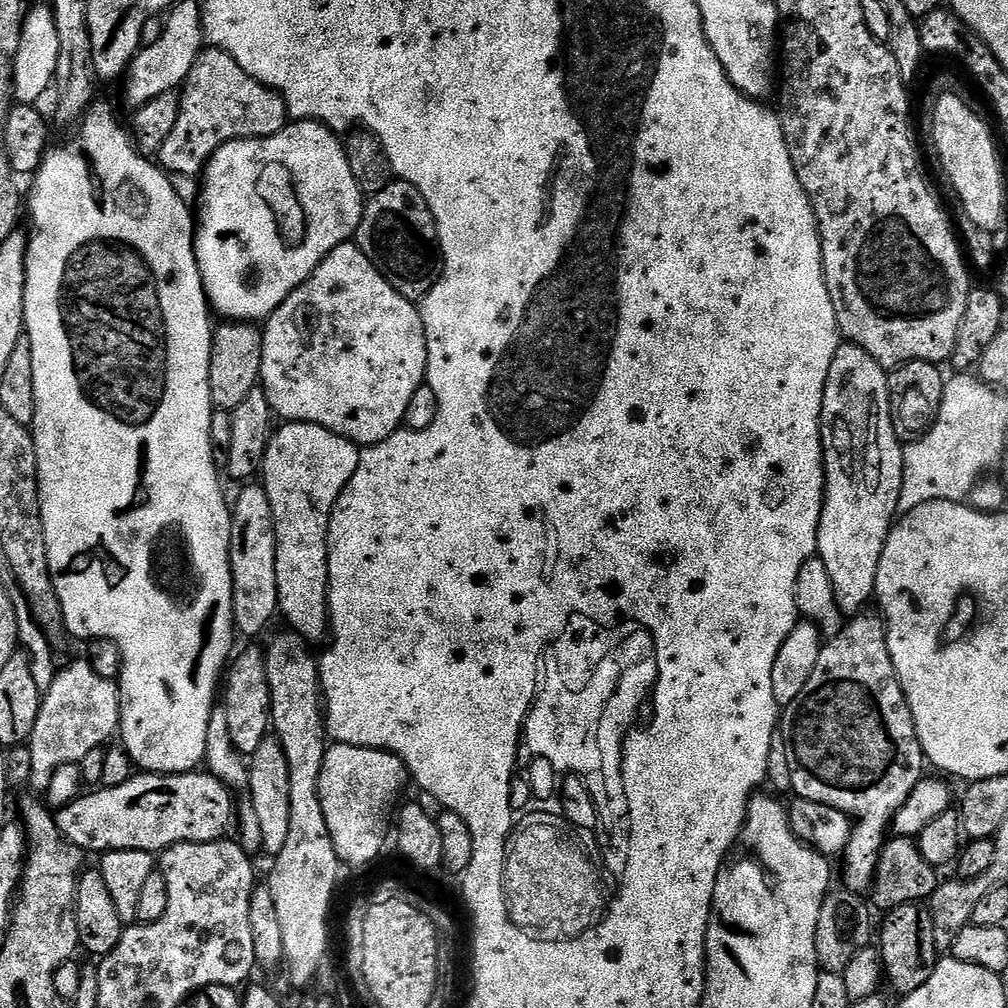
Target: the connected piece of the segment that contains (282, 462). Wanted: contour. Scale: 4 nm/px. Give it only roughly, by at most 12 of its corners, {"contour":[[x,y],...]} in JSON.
{"contour":[[284,422],[264,455],[279,611],[329,635],[328,531],[361,449]]}

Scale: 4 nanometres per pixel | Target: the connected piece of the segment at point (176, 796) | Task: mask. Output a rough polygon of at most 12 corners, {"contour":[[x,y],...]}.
{"contour":[[207,770],[133,774],[55,813],[85,854],[209,844],[233,789]]}

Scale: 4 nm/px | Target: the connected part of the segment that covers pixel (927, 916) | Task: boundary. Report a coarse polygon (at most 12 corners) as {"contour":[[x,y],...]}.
{"contour":[[931,907],[891,909],[878,932],[887,983],[905,997],[936,969]]}

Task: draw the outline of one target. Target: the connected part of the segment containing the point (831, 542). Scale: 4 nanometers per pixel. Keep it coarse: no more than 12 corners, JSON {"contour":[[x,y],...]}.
{"contour":[[841,343],[824,387],[818,558],[873,599],[904,488],[885,365]]}

